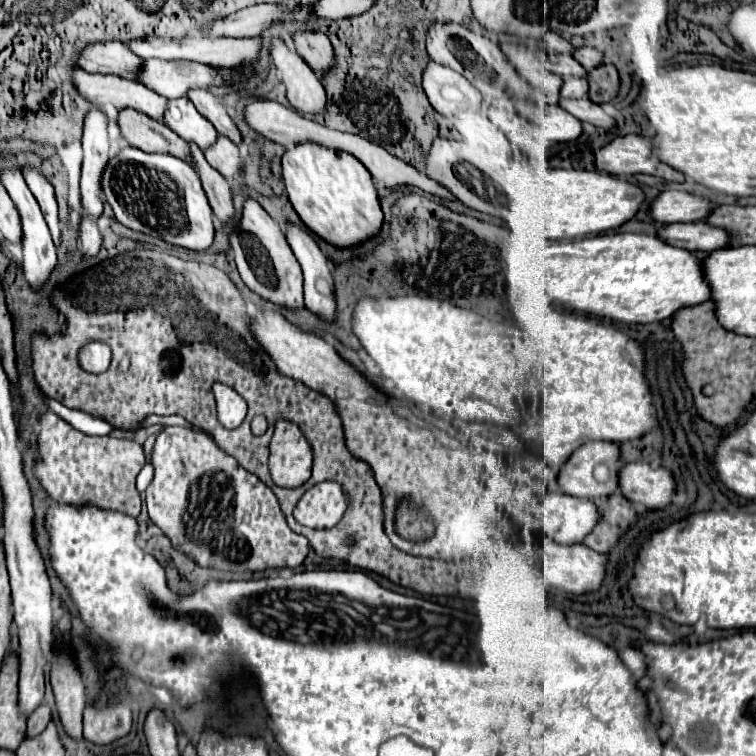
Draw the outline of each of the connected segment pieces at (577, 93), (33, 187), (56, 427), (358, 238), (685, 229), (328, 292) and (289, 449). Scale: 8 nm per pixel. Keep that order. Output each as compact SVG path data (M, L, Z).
M570 79L564 87L562 87L562 97L586 97L588 95L588 83L586 81L578 81L578 79Z
M24 169L24 179L28 189L32 191L32 195L36 197L42 215L50 227L50 235L56 247L60 247L60 223L58 223L58 205L56 205L56 197L54 197L54 189L52 185L36 171L36 169Z
M46 413L40 419L38 445L40 461L36 463L34 473L54 501L74 507L94 505L98 509L118 511L130 517L140 515L140 493L136 489L136 475L142 469L144 451L138 443L114 439L108 435L92 437L74 429L56 413Z
M314 143L296 145L286 149L282 157L282 177L298 217L326 243L338 249L350 249L380 233L384 213L380 209L372 175L348 153L330 151Z
M678 223L664 225L658 231L658 237L674 247L688 251L716 251L730 247L730 233L726 229L716 229L708 223Z
M286 225L284 233L304 271L306 307L326 323L334 321L336 295L334 295L334 279L330 275L328 259L322 255L316 241L302 227Z
M278 421L270 443L268 465L280 487L300 487L312 473L312 449L298 425Z

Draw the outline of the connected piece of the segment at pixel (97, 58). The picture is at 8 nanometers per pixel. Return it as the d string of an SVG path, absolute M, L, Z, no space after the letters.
M94 43L84 49L78 59L80 67L88 73L104 73L104 75L118 75L128 81L136 81L134 73L142 71L144 59L134 57L134 53L124 43Z

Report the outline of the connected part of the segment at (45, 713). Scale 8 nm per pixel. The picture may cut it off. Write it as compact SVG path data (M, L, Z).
M42 703L42 705L28 717L28 731L26 731L26 735L28 735L28 737L34 737L34 735L42 733L42 729L46 729L50 717L52 717L50 707L48 707L46 703Z

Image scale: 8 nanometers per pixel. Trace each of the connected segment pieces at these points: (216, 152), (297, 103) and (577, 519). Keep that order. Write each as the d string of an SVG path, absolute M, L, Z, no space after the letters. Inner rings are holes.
M222 135L210 149L206 149L204 157L226 179L234 179L244 169L240 149L230 139L226 139Z
M274 41L272 59L280 71L290 105L308 115L322 115L326 111L326 91L304 59L292 53L282 41Z
M548 491L540 505L542 531L564 545L582 543L600 521L594 501L578 499L560 491Z

